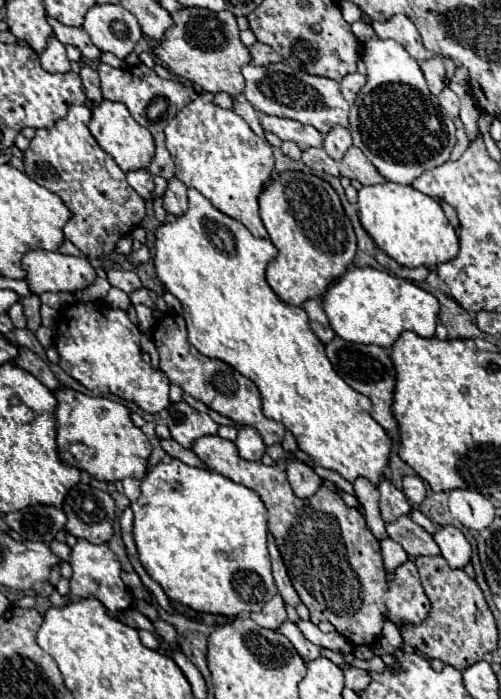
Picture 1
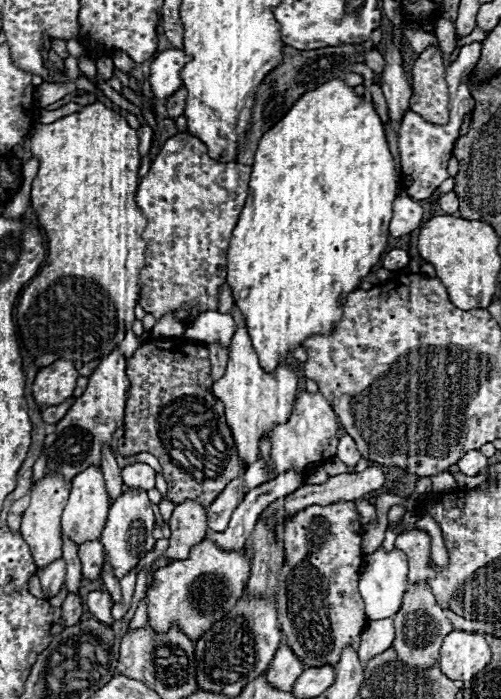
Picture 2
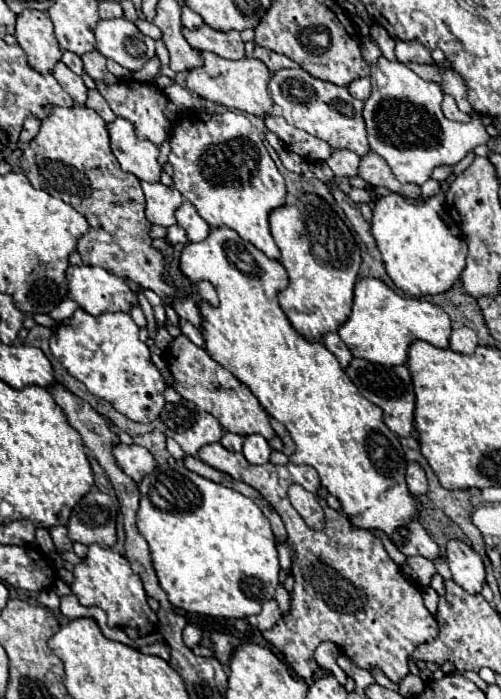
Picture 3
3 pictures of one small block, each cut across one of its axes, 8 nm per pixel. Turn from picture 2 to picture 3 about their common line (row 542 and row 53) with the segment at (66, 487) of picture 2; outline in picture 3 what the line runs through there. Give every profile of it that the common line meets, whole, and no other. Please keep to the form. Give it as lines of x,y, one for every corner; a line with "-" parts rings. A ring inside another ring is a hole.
24,10
16,18
16,40
28,54
28,62
42,74
52,72
62,58
62,50
54,36
54,26
46,12

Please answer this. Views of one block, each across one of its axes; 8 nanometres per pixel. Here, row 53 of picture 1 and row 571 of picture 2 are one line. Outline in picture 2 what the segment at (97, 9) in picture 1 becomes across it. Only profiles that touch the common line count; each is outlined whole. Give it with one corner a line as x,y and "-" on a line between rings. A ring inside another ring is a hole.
130,488
126,494
122,494
110,506
108,520
106,520
106,526
102,530
100,542
104,546
104,564
110,564
116,580
120,580
128,572
132,572
136,568
138,560
154,548
152,528
154,528
154,512
150,508
150,500
146,496
146,490

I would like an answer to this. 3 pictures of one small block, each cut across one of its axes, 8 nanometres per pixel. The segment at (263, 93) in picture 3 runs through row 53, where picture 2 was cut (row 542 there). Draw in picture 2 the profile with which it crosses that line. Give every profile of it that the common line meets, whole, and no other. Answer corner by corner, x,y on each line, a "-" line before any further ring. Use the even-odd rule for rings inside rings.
202,540
190,550
186,560
174,560
166,568
160,568
152,574
152,582
146,590
150,628
156,634
162,634
172,626
178,626
182,634
196,642
214,622
222,620
224,614
236,606
244,594
248,576
250,560
244,558
244,550
226,552
214,546
210,540

